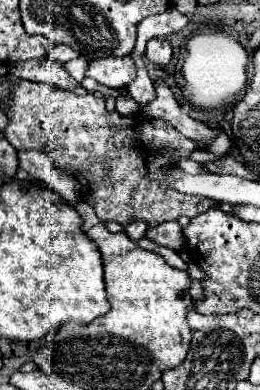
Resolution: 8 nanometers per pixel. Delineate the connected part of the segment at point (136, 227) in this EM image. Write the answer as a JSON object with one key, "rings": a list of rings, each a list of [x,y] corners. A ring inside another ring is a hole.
{"rings":[[[134,221],[134,223],[126,225],[124,231],[126,231],[126,235],[128,235],[132,241],[140,241],[140,239],[144,237],[146,229],[148,229],[148,225],[146,225],[144,221]]]}

